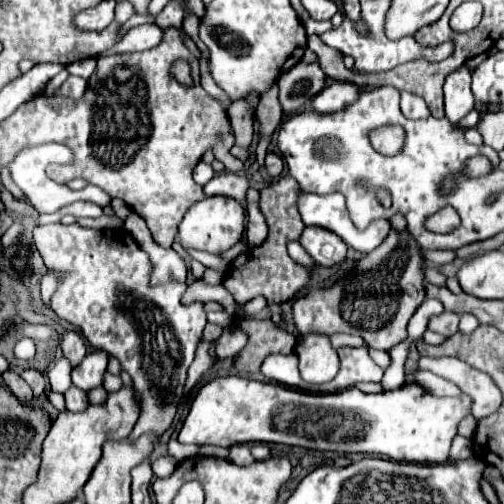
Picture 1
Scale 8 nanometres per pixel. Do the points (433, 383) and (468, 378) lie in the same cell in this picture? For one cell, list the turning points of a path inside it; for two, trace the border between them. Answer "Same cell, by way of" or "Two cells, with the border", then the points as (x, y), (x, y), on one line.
Two cells, with the border (429, 371), (433, 374), (436, 374), (437, 376), (450, 380), (454, 385), (457, 385), (462, 390), (462, 393)

